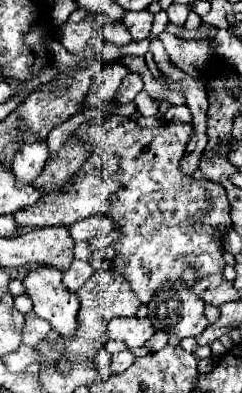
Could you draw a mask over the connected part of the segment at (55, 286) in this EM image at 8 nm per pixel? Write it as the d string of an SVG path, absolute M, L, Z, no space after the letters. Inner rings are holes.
M37 267L23 279L23 285L33 301L33 313L47 319L63 339L71 339L77 331L79 299L63 287L61 277L59 269Z

